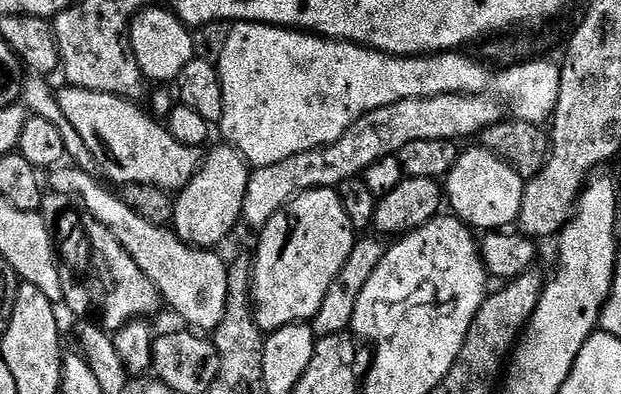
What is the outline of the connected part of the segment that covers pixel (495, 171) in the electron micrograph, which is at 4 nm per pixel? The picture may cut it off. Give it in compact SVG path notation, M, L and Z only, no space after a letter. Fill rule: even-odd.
M474 146L460 151L453 170L445 178L445 196L450 211L472 230L507 230L518 221L523 197L522 176L488 148Z

